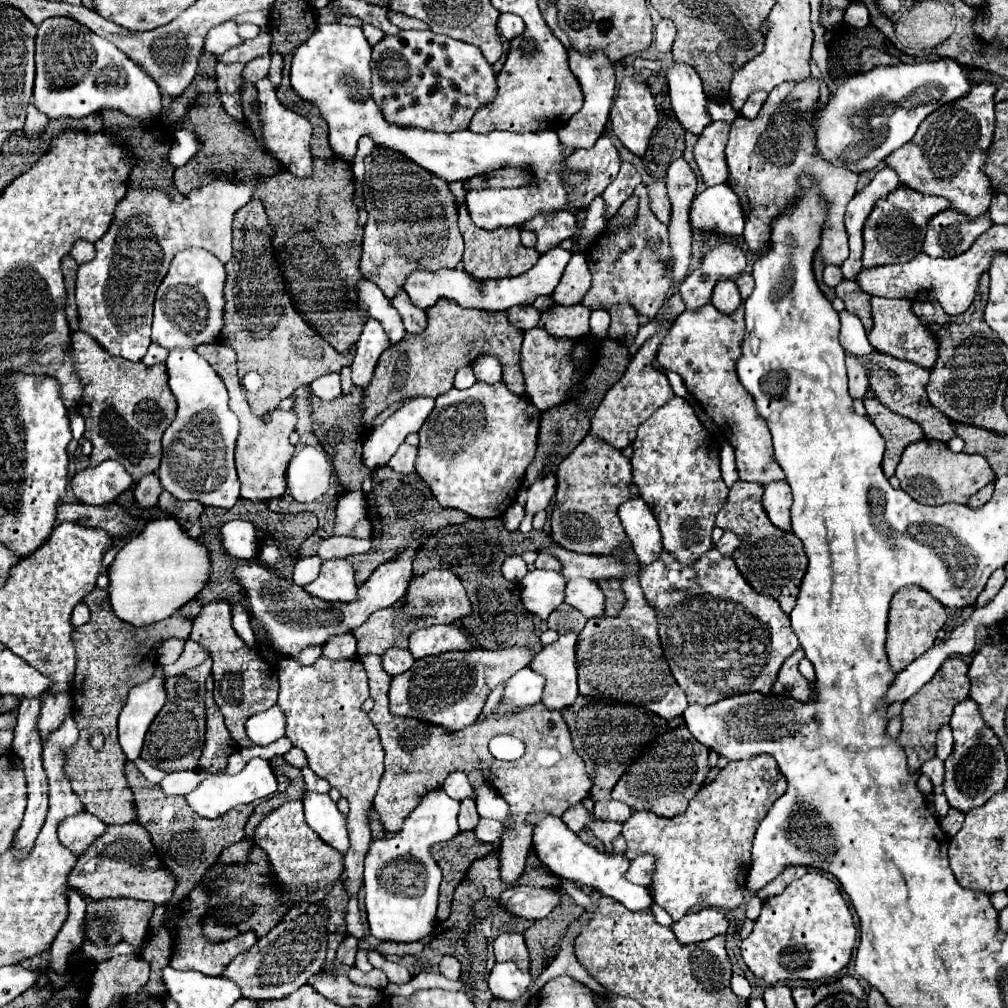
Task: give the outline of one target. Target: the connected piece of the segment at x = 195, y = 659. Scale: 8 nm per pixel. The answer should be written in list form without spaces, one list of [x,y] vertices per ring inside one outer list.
[[[186,641],[186,647],[184,647],[184,653],[180,655],[180,659],[178,659],[176,663],[172,663],[172,665],[162,667],[162,669],[164,669],[166,675],[170,675],[170,677],[172,677],[172,675],[180,675],[180,673],[184,673],[184,671],[188,671],[188,669],[204,663],[208,657],[210,657],[210,655],[206,653],[204,647],[200,647],[200,643],[196,643],[196,641]]]

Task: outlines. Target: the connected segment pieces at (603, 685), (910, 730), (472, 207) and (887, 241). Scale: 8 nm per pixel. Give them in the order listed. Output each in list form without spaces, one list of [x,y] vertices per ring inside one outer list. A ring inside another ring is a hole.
[[[626,549],[614,553],[614,557],[628,565],[628,577],[622,579],[622,591],[626,593],[626,603],[618,617],[588,619],[584,631],[580,633],[576,651],[580,695],[612,697],[622,703],[644,707],[664,719],[680,717],[688,707],[688,701],[684,691],[672,677],[668,663],[664,659],[656,631],[656,609],[648,607],[638,577],[630,575],[630,571],[636,567],[636,555],[632,549]]]
[[[950,657],[942,663],[938,673],[916,693],[912,699],[908,699],[902,705],[902,731],[898,737],[898,743],[902,751],[908,757],[908,769],[910,773],[920,771],[920,767],[936,755],[936,733],[942,725],[950,723],[950,715],[956,707],[956,703],[968,699],[968,665],[960,657]]]
[[[330,23],[330,25],[320,25],[312,37],[308,37],[300,47],[296,47],[294,57],[292,57],[292,67],[290,67],[290,87],[308,103],[312,103],[322,119],[328,123],[328,139],[332,151],[344,159],[352,161],[356,153],[356,145],[360,137],[370,137],[376,145],[398,151],[406,155],[410,161],[416,161],[422,169],[430,171],[432,175],[454,183],[454,181],[468,181],[476,175],[486,175],[490,171],[502,169],[502,167],[532,167],[536,179],[518,189],[482,189],[482,191],[468,191],[466,193],[466,209],[472,217],[472,221],[482,227],[482,229],[498,229],[504,225],[524,225],[528,219],[540,213],[556,211],[568,205],[566,199],[566,189],[564,189],[564,179],[562,179],[562,167],[564,167],[564,157],[560,149],[558,135],[554,131],[540,131],[540,133],[510,133],[510,131],[492,131],[488,134],[472,133],[468,129],[464,131],[454,131],[454,133],[438,133],[438,131],[426,131],[426,129],[412,129],[412,127],[394,127],[394,123],[388,123],[384,115],[380,115],[380,107],[376,107],[372,99],[372,45],[364,39],[364,33],[360,27],[348,27],[342,23]]]
[[[904,185],[894,189],[886,199],[876,201],[870,217],[864,223],[864,257],[862,257],[864,267],[904,263],[914,259],[922,251],[928,219],[946,209],[952,209],[952,203],[948,203],[948,199],[934,195],[920,195],[912,187]]]

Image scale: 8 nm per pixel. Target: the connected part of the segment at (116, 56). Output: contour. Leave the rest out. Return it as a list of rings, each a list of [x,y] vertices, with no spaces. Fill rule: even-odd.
[[[50,17],[36,35],[34,101],[50,119],[86,117],[98,109],[120,109],[130,117],[156,117],[162,111],[158,85],[126,53],[68,17]]]

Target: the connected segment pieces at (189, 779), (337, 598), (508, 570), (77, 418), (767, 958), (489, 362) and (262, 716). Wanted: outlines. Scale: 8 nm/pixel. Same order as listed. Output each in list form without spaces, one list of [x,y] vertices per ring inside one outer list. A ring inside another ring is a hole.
[[[176,771],[176,773],[170,773],[162,783],[160,787],[164,789],[166,795],[188,795],[188,791],[196,789],[204,779],[208,777],[206,771]]]
[[[346,559],[326,561],[322,565],[320,577],[314,583],[306,585],[304,591],[324,601],[332,601],[332,603],[354,601],[358,593],[358,585],[354,583],[352,565]]]
[[[514,555],[514,557],[508,557],[504,563],[502,563],[502,575],[508,579],[508,581],[520,581],[524,579],[524,575],[528,573],[528,565],[522,561],[522,557]]]
[[[78,413],[70,415],[70,429],[72,429],[74,439],[78,441],[82,437],[82,433],[84,433],[84,419],[82,419],[82,415],[78,415]]]
[[[808,873],[802,879],[792,881],[784,893],[770,897],[762,905],[760,917],[754,921],[754,931],[742,941],[742,959],[748,969],[766,983],[778,983],[788,979],[830,979],[836,977],[850,961],[856,943],[856,927],[852,913],[838,889],[838,885],[822,875],[822,873]]]
[[[480,355],[480,359],[476,359],[474,363],[474,373],[478,381],[486,381],[486,383],[502,381],[502,363],[492,355]]]
[[[270,707],[264,713],[257,713],[246,722],[246,733],[254,745],[268,745],[284,737],[284,713],[276,707]]]

